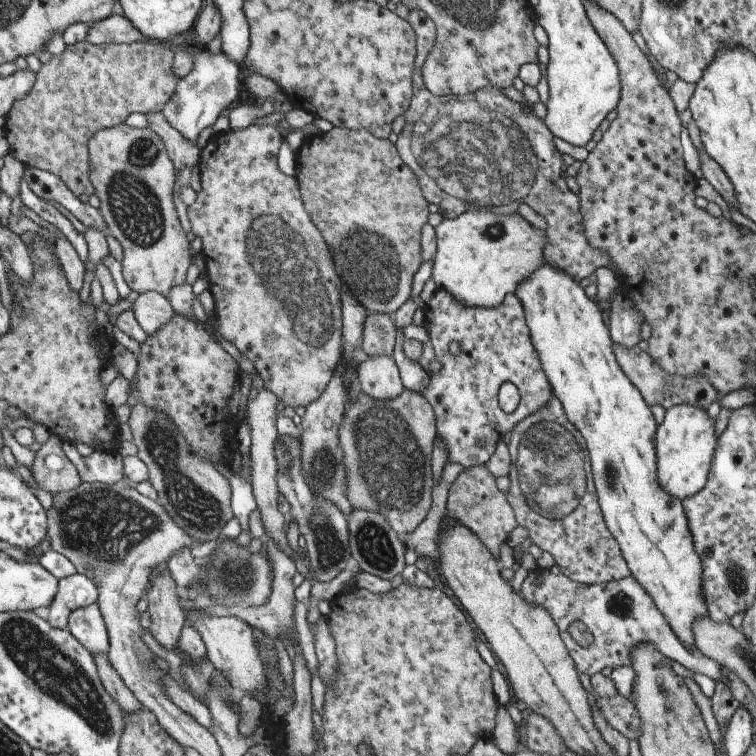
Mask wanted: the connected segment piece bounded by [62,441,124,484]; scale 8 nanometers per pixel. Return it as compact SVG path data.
M64 441L62 448L70 462L76 466L82 483L99 482L116 484L124 479L123 457L116 452L92 451L90 456L82 456L76 444Z

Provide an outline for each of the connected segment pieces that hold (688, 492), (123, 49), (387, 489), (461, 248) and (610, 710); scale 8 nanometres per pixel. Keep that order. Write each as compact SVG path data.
M678 404L665 411L664 420L657 425L655 440L658 482L664 492L670 492L674 498L683 501L704 488L710 474L712 456L718 448L715 424L708 410L698 404Z
M86 38L74 46L67 46L61 55L41 64L36 73L32 92L16 100L6 115L3 130L9 142L9 154L27 167L42 169L55 174L76 194L94 194L94 187L90 180L90 157L88 140L106 128L122 124L132 112L161 112L166 103L172 98L180 76L174 74L172 63L174 52L166 43L152 43L140 40L135 43L112 43L100 46L90 44Z
M403 389L394 400L372 400L362 394L345 407L339 444L349 472L346 481L348 500L355 508L380 512L399 536L414 532L426 518L432 504L432 444L437 435L436 414L421 393Z
M486 209L464 212L456 218L444 219L435 228L437 249L434 255L432 280L437 289L450 292L464 306L492 308L502 304L509 294L518 292L518 284L526 280L532 272L536 272L545 263L546 232L533 227L529 216L518 212L502 215L494 214Z
M622 695L612 696L612 698L600 697L596 702L604 720L614 730L618 730L629 740L638 740L642 730L642 721L638 710L634 708L634 704L628 697Z

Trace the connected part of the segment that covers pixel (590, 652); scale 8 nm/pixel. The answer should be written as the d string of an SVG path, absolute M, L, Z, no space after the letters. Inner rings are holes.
M537 568L528 573L521 584L521 594L530 604L542 606L552 616L552 620L560 630L560 636L566 644L568 654L575 662L577 671L588 676L600 673L604 668L628 666L631 664L630 652L638 644L654 644L658 652L662 652L672 661L698 674L706 674L716 681L722 678L720 665L702 653L694 655L684 648L676 638L670 626L654 600L648 596L645 588L630 576L619 581L604 584L582 584L568 578L564 574L553 574L550 569ZM572 622L582 622L592 634L592 644L588 648L581 647L568 632Z

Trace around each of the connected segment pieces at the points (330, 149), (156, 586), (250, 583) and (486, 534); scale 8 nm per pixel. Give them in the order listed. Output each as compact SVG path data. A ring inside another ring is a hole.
M325 126L321 133L311 136L296 153L295 164L297 182L300 182L299 187L304 208L310 214L316 228L322 233L326 244L330 246L332 256L337 258L336 268L342 279L350 285L354 294L369 313L394 316L395 312L410 298L414 274L418 272L418 268L424 262L421 250L421 232L424 224L428 222L429 202L422 196L422 189L418 184L418 179L414 176L414 172L402 162L396 145L389 139L379 139L372 136L370 132L366 132L366 130L350 130L345 126L342 128Z
M160 564L150 572L150 587L144 596L148 600L148 614L152 620L148 629L162 648L176 651L176 644L186 624L181 604L181 589L172 580L167 564Z
M233 538L225 539L202 563L202 580L184 590L187 598L198 594L210 594L214 600L226 606L257 607L268 602L272 590L272 566L265 549L251 553L247 547L240 546Z
M485 464L467 467L458 475L454 484L450 486L446 510L442 526L446 526L448 522L458 522L470 528L470 532L474 532L482 540L482 544L486 544L486 548L494 554L496 559L499 558L500 546L508 541L510 532L517 527L512 506L505 494L496 487L496 480L486 470Z

